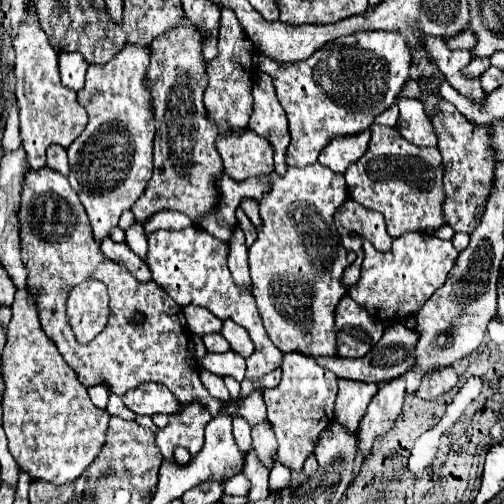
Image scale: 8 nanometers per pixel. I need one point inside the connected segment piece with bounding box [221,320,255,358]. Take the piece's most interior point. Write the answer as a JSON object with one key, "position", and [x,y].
{"position":[236,336]}

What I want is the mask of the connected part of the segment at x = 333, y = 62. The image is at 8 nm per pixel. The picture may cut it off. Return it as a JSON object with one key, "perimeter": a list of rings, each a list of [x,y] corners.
{"perimeter":[[[355,32],[323,44],[311,58],[297,64],[269,64],[263,54],[253,56],[253,62],[259,70],[273,76],[291,132],[285,162],[301,168],[317,162],[319,152],[331,138],[361,134],[373,124],[377,114],[397,100],[409,78],[411,52],[397,32]]]}

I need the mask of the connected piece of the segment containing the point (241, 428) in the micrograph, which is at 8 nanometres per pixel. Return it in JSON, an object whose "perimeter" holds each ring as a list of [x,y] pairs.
{"perimeter":[[[241,416],[233,418],[233,436],[239,448],[245,450],[251,446],[251,426]]]}

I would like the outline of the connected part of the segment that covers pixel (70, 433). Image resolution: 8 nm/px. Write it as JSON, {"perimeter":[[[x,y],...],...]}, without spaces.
{"perimeter":[[[21,288],[15,292],[15,302],[11,306],[13,318],[9,322],[7,330],[7,344],[1,354],[3,364],[3,380],[5,392],[3,392],[3,428],[9,440],[9,452],[17,460],[21,470],[27,470],[29,476],[53,482],[53,484],[65,484],[73,482],[77,476],[85,472],[85,468],[93,462],[93,458],[99,454],[103,442],[105,442],[105,430],[109,422],[107,410],[99,410],[93,406],[87,388],[79,384],[79,378],[75,370],[63,360],[57,346],[47,338],[39,324],[39,316],[35,308],[27,302],[27,290]]]}

